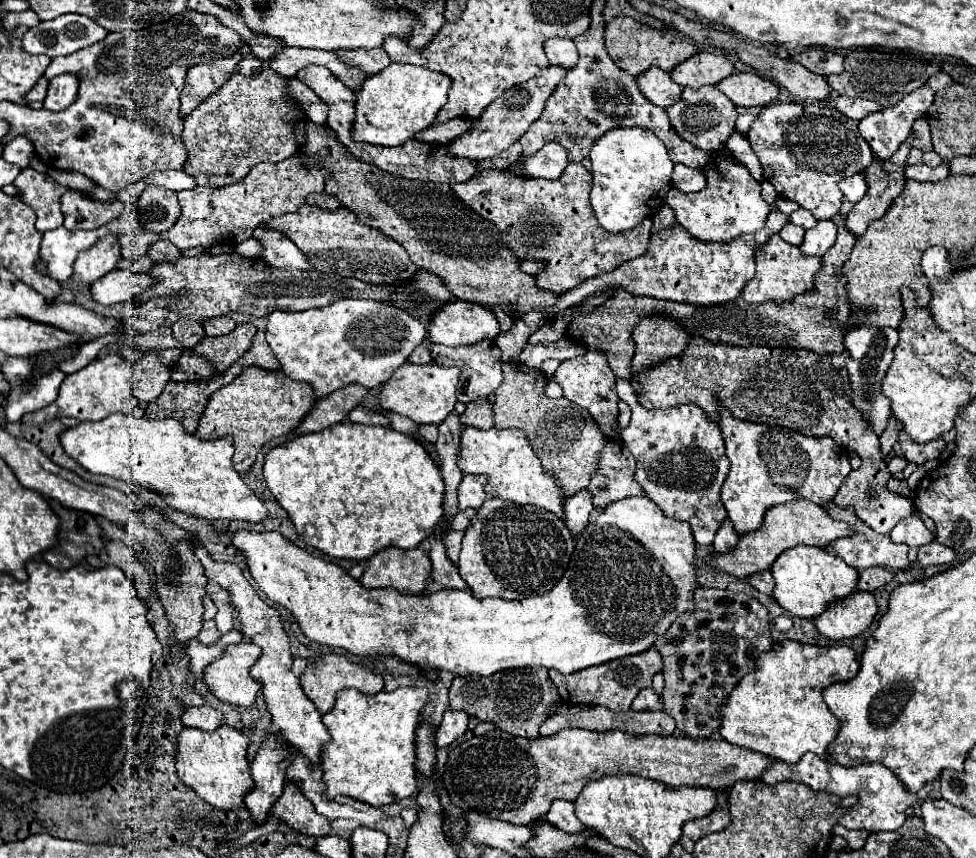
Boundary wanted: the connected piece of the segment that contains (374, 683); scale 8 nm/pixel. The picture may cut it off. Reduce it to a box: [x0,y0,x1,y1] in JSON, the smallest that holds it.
[301,655,383,715]

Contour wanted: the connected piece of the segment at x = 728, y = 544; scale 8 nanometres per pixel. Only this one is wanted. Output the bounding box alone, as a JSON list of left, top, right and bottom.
[713,517,739,553]

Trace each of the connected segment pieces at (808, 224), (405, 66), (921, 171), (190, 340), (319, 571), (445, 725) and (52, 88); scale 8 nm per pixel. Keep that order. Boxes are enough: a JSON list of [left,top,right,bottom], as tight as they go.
[[789,207,817,229],[353,63,451,147],[905,163,949,181],[171,319,203,349],[231,497,695,677],[437,711,469,747],[45,75,79,111]]

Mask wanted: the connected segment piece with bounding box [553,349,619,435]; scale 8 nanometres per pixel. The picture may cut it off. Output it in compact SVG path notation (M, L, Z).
M589 349L583 357L563 361L559 365L559 369L555 371L553 381L557 381L563 387L565 397L569 401L573 401L575 405L579 405L591 413L591 417L599 423L599 427L603 429L605 435L609 435L615 429L617 413L619 413L619 409L617 409L619 397L615 393L615 375L613 375L613 371L601 351Z

